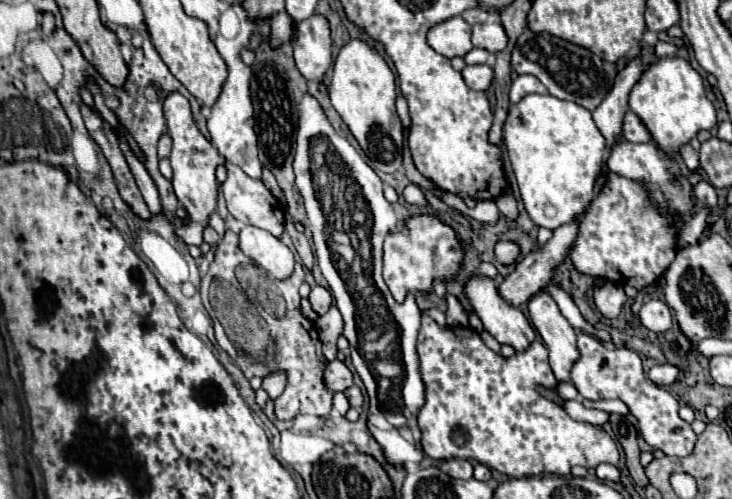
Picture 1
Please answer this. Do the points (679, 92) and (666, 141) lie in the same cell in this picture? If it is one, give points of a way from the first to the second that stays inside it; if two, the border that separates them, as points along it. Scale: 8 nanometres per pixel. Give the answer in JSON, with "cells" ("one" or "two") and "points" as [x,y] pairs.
{"cells":"one","points":[[659,105],[660,133]]}

